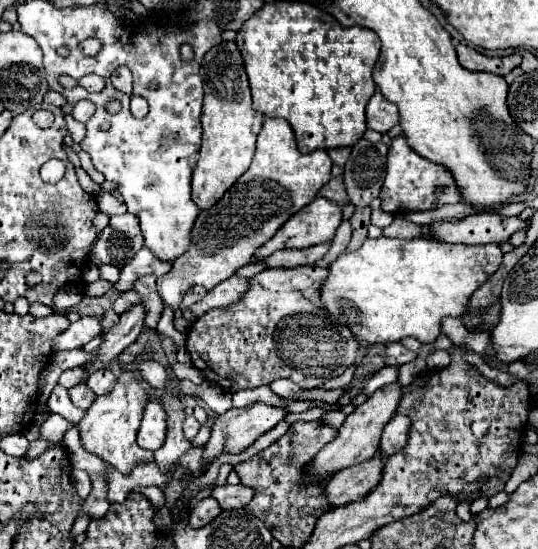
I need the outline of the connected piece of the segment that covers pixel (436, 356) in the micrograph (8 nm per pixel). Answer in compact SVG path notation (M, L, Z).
M433 352L427 358L427 366L429 366L429 370L443 370L443 368L451 366L451 354L449 352Z

